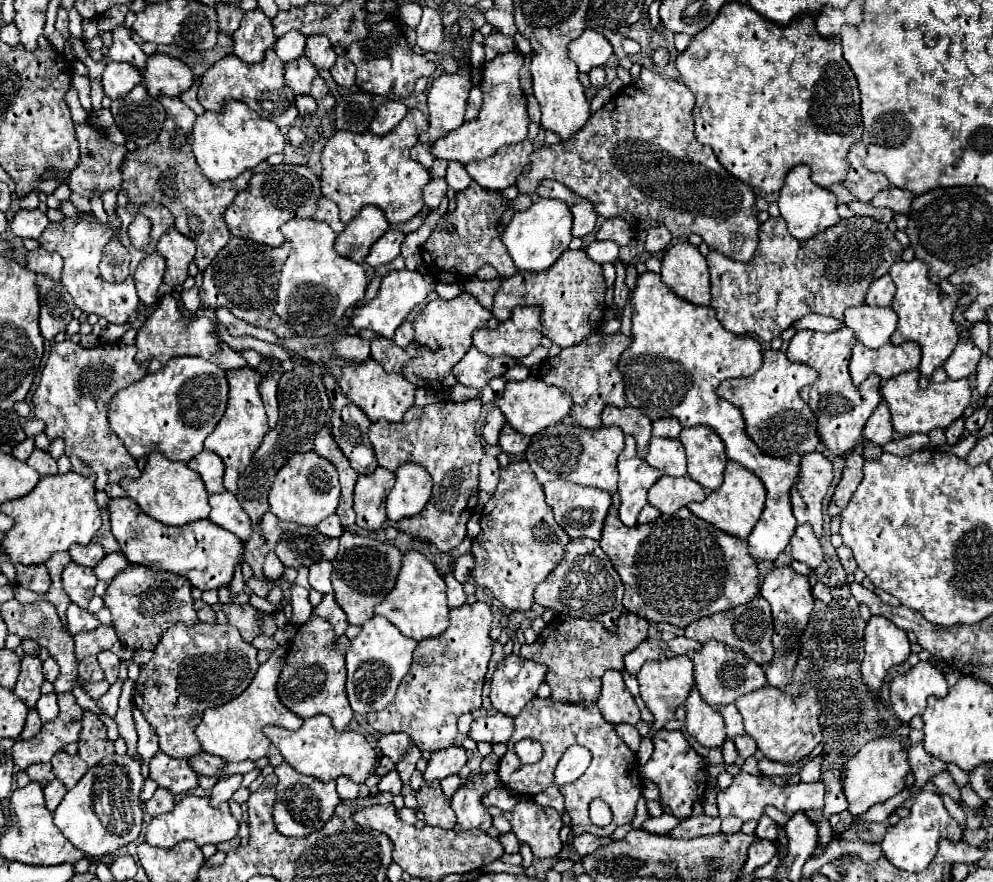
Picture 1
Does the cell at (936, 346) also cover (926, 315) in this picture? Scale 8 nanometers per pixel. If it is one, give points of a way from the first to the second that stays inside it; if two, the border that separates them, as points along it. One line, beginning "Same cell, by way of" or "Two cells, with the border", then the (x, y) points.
Same cell, by way of (939, 344)

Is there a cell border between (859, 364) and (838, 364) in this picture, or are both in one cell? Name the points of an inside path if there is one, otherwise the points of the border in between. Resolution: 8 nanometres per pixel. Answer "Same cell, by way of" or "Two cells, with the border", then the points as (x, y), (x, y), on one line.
Two cells, with the border (857, 342), (852, 347), (849, 362), (849, 374), (852, 381), (855, 384), (860, 384), (869, 376), (878, 376), (883, 379), (883, 382)

